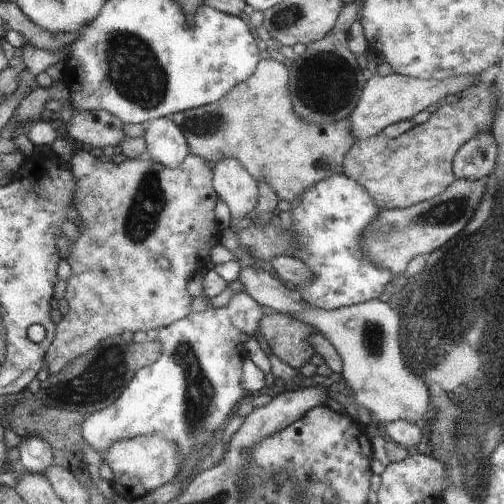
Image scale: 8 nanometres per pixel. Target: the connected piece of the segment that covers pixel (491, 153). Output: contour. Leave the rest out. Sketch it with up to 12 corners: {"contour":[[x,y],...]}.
{"contour":[[485,131],[464,144],[453,161],[456,179],[488,178],[498,142]]}

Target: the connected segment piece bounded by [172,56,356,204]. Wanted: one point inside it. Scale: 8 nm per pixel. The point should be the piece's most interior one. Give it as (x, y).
(255, 124)

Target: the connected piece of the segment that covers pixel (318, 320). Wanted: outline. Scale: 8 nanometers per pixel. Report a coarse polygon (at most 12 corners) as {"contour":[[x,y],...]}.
{"contour":[[270,269],[238,279],[264,307],[312,326],[382,427],[416,423],[430,390],[405,364],[401,323],[374,300],[320,309]]}

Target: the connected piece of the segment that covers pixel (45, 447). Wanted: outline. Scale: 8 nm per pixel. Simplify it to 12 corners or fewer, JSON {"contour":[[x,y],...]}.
{"contour":[[22,438],[21,468],[44,473],[54,465],[50,442]]}

